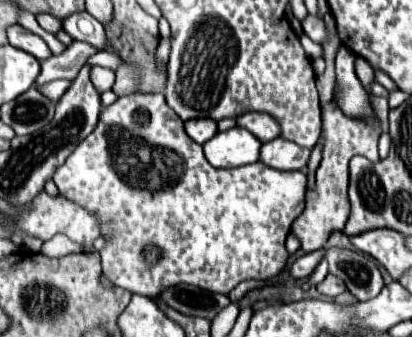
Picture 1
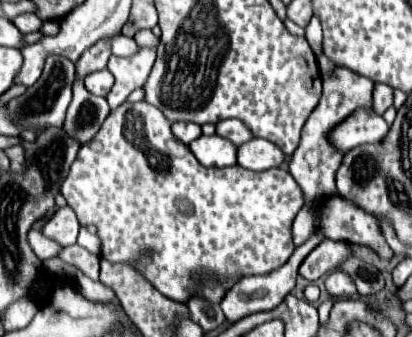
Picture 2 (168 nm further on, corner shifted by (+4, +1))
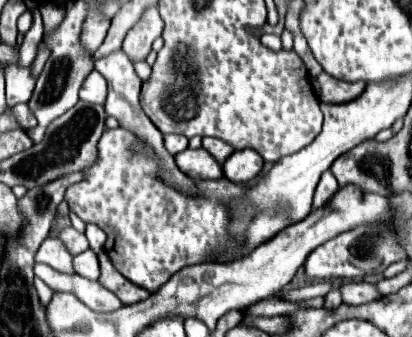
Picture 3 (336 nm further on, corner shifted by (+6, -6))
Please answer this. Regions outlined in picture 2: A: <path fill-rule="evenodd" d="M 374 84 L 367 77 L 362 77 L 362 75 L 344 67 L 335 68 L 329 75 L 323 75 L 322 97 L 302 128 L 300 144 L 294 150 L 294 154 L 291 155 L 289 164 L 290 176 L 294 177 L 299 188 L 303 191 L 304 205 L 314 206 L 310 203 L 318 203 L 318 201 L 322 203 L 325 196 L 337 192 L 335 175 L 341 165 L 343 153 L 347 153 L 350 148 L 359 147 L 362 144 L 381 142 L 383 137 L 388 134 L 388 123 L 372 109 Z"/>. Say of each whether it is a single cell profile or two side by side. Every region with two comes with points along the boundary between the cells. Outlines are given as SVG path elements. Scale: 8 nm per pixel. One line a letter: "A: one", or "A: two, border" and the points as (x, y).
A: two, border (371, 107), (357, 108), (326, 134), (329, 144), (342, 154)

